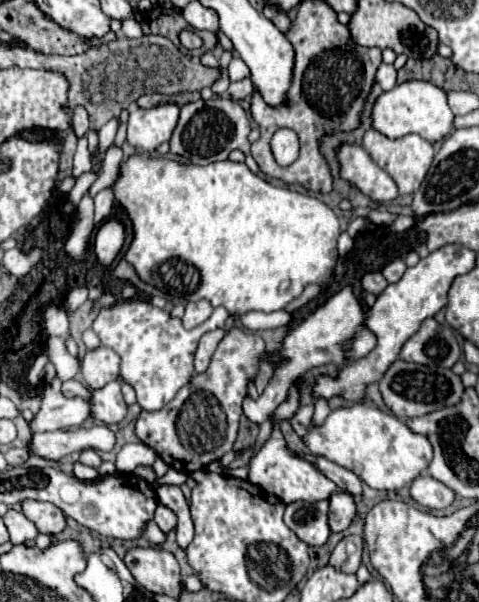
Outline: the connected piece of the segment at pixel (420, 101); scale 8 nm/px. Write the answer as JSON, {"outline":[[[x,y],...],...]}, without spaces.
{"outline":[[[406,81],[382,93],[374,105],[372,119],[374,119],[372,127],[390,139],[416,133],[430,143],[438,143],[444,141],[454,129],[454,113],[450,111],[446,91],[428,81]]]}

